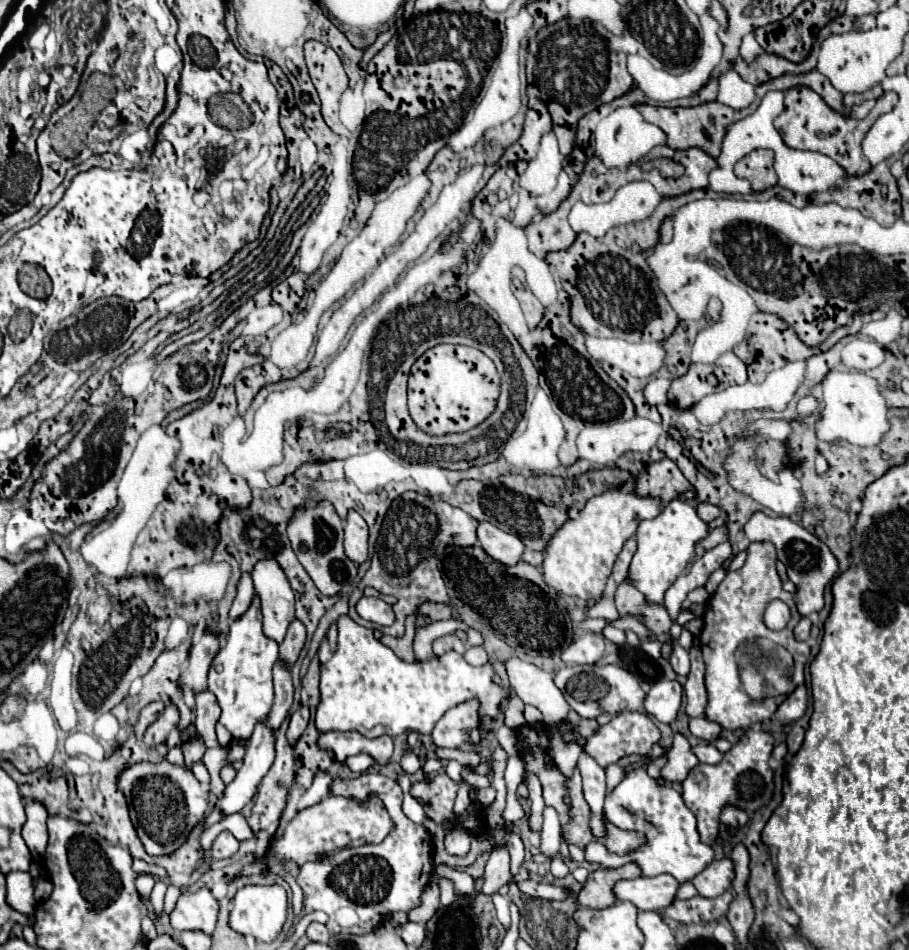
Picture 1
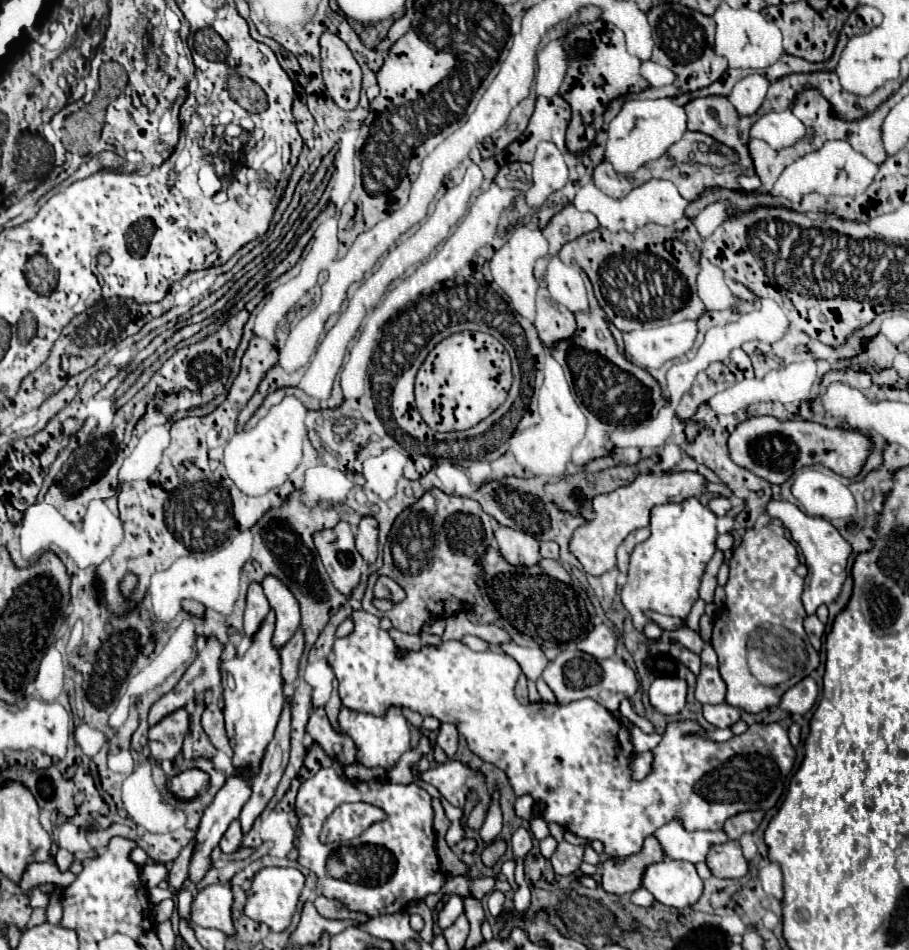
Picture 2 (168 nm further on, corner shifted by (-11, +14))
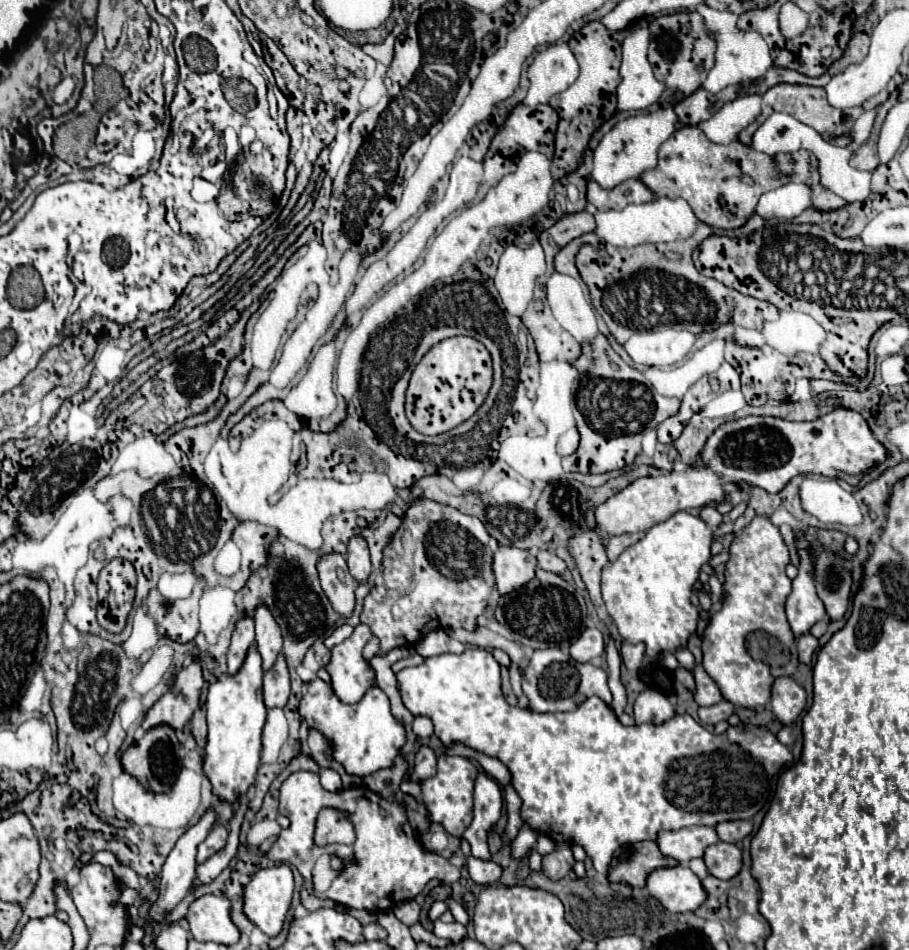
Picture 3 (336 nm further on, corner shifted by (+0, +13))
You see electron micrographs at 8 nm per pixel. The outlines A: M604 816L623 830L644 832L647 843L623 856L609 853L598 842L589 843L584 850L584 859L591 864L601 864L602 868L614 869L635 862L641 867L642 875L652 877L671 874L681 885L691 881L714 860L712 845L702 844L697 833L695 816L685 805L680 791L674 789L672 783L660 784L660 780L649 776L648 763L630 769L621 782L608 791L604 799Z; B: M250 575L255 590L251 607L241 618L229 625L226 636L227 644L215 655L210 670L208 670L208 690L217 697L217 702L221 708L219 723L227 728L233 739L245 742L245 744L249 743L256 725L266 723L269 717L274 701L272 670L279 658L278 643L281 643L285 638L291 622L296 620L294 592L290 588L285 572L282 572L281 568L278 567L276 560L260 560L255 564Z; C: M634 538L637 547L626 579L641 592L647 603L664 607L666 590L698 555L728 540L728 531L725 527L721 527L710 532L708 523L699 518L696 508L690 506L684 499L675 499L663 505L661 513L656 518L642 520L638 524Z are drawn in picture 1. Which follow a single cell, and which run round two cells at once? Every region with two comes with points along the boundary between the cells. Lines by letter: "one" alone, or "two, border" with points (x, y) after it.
A: one
B: two, border (255, 594), (259, 601), (262, 631), (268, 637), (278, 642)
C: two, border (710, 532), (695, 546), (695, 553), (697, 555)

